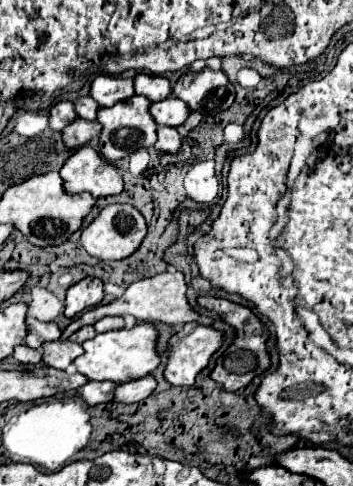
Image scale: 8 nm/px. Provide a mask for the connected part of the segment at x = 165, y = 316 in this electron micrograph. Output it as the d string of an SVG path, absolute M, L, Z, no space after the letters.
M166 271L166 273L160 273L160 275L154 275L154 277L148 277L148 279L140 279L136 283L132 283L122 297L114 299L112 303L108 305L98 305L94 309L88 309L84 311L78 319L74 319L62 333L62 339L68 339L74 331L78 331L80 327L84 325L94 325L98 319L106 317L106 315L134 315L136 321L160 321L160 323L166 323L166 325L174 325L174 327L180 327L184 323L192 323L192 321L198 321L202 325L212 325L212 317L206 317L206 315L200 315L196 311L190 309L188 301L186 301L186 281L184 281L184 275L180 271Z

